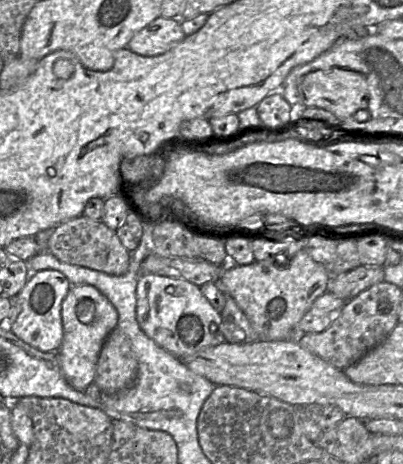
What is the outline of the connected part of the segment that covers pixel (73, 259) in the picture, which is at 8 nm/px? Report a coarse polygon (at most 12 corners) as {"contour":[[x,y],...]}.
{"contour":[[84,215],[56,226],[47,251],[116,276],[131,256],[114,230]]}

